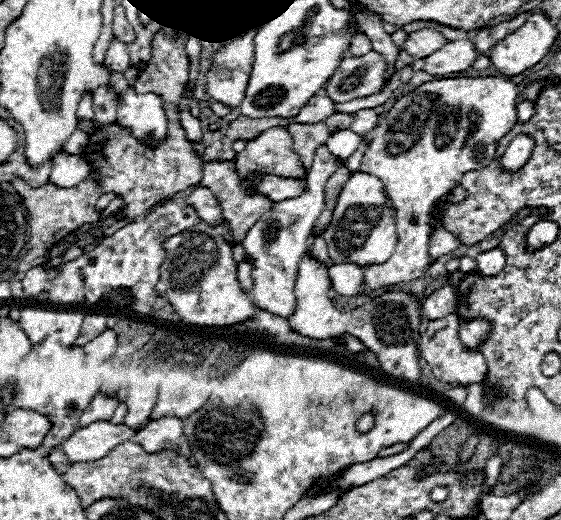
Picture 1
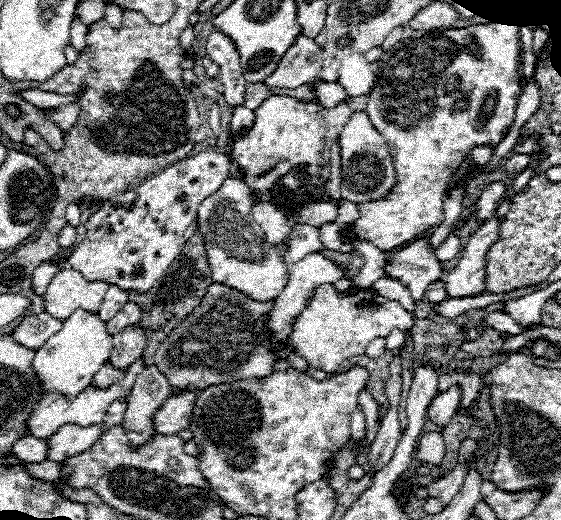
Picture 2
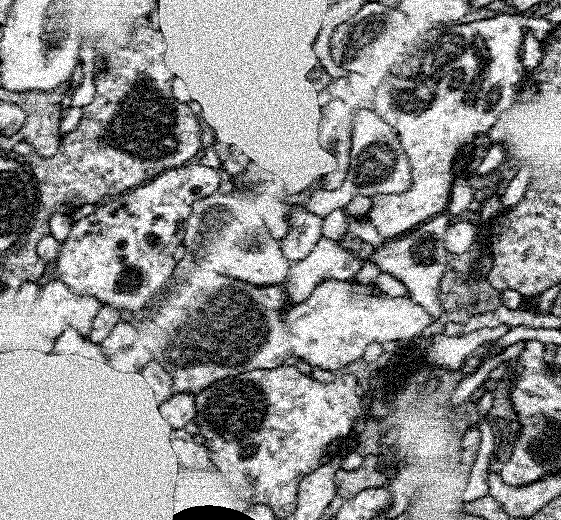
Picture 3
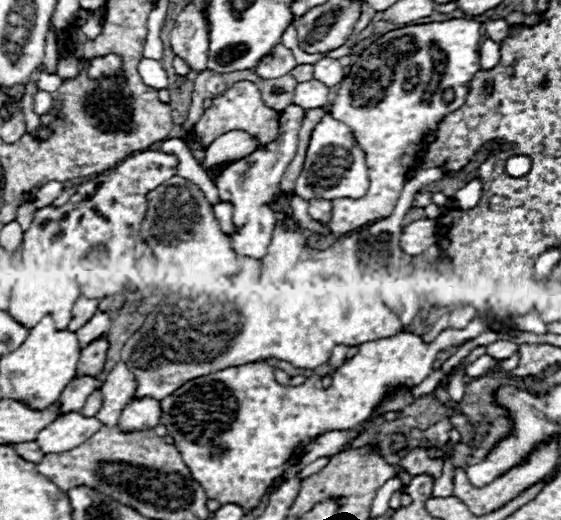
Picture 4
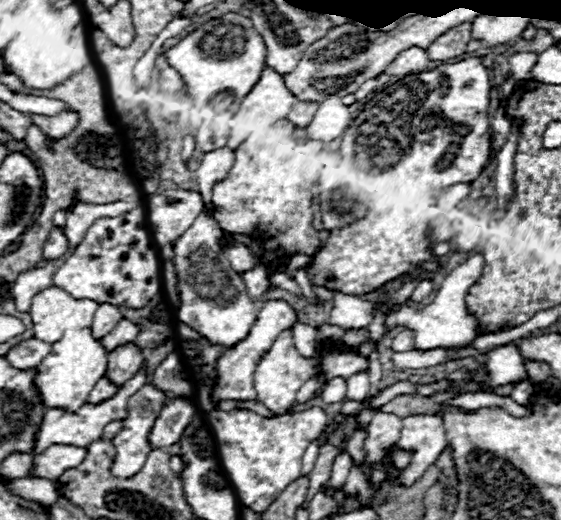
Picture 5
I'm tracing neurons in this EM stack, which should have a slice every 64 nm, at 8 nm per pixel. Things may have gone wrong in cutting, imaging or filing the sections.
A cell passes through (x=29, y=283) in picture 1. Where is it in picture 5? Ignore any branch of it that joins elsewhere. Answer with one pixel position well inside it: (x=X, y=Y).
(x=56, y=248)

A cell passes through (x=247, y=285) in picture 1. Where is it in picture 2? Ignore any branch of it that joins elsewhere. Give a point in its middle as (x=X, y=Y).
(x=276, y=224)

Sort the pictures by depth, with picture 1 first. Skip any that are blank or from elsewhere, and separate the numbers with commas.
1, 4, 3, 2, 5

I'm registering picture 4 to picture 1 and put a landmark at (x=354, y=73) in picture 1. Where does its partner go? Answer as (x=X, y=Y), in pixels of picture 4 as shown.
(x=317, y=26)

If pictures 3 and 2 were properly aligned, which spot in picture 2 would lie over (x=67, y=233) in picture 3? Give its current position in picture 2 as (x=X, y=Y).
(x=83, y=227)

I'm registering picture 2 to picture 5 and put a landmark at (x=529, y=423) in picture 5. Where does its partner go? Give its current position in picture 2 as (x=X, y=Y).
(x=552, y=369)

